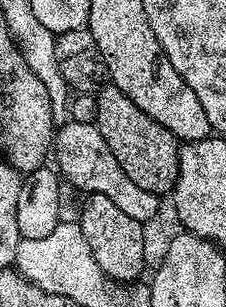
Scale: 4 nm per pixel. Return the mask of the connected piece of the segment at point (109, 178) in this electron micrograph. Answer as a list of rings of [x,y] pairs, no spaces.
[[[67,121],[61,124],[54,133],[52,159],[67,184],[70,182],[72,186],[79,187],[86,195],[108,197],[121,211],[128,213],[132,221],[146,225],[149,219],[157,217],[159,196],[148,193],[148,189],[140,189],[140,185],[125,175],[116,157],[112,157],[112,149],[108,149],[104,137],[100,137],[100,129],[93,123]]]

